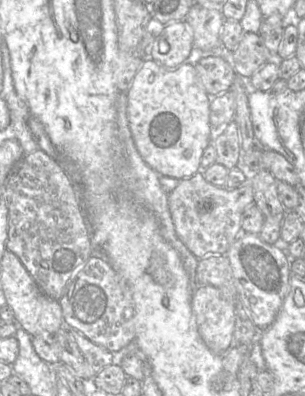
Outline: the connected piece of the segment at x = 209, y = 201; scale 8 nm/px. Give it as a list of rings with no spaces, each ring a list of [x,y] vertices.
[[[198,172],[189,178],[180,180],[179,185],[168,195],[169,210],[176,234],[187,249],[198,259],[207,255],[226,254],[232,243],[242,233],[242,214],[245,209],[254,203],[254,191],[251,176],[238,188],[227,189],[215,186]]]

